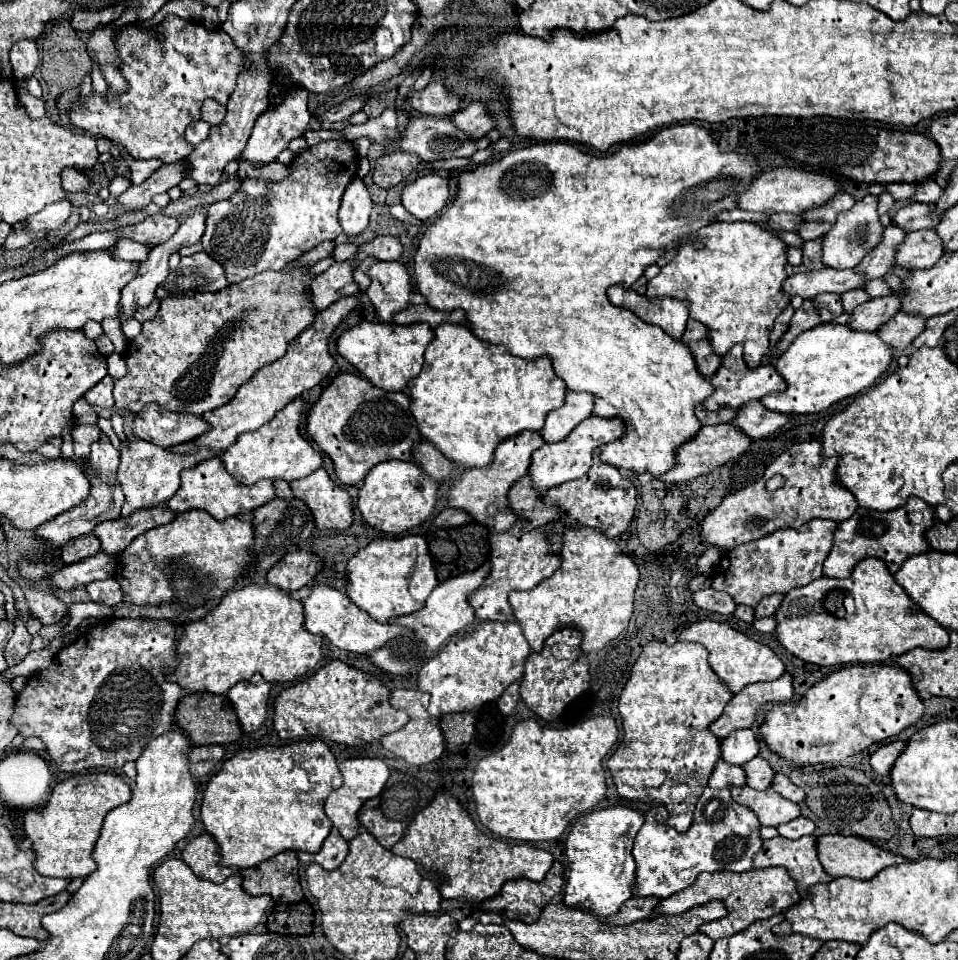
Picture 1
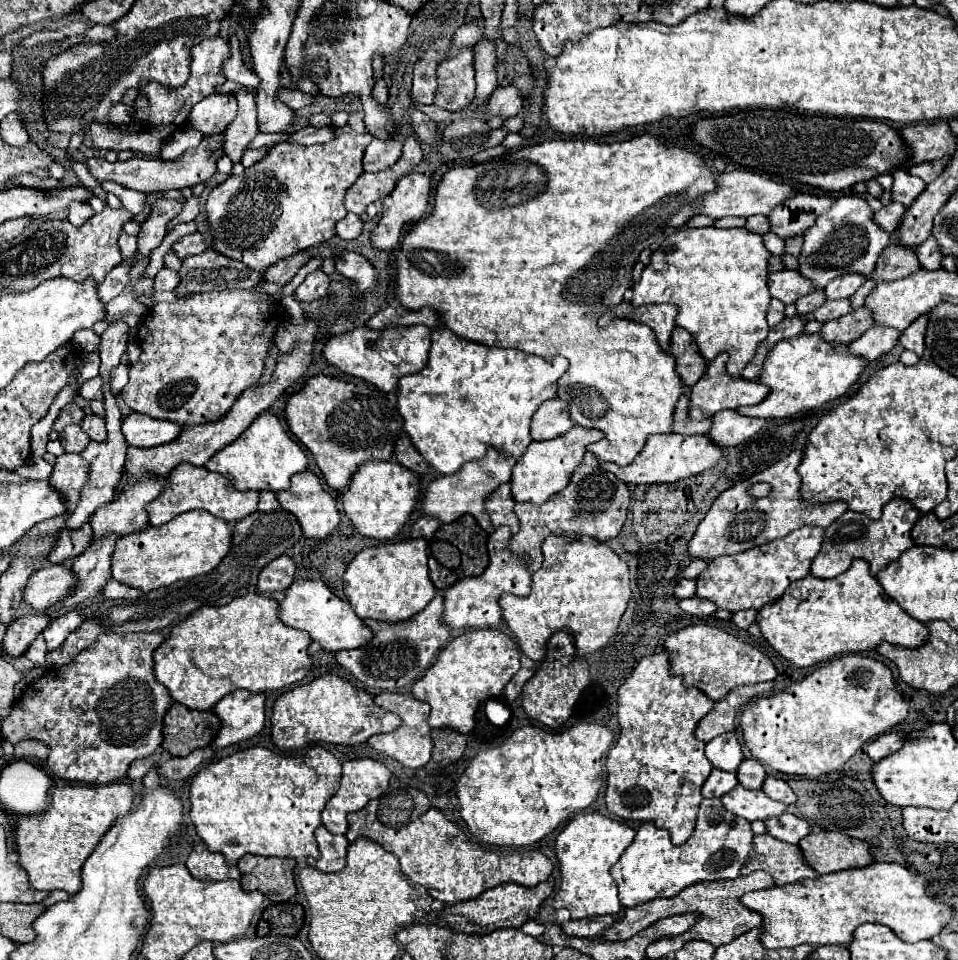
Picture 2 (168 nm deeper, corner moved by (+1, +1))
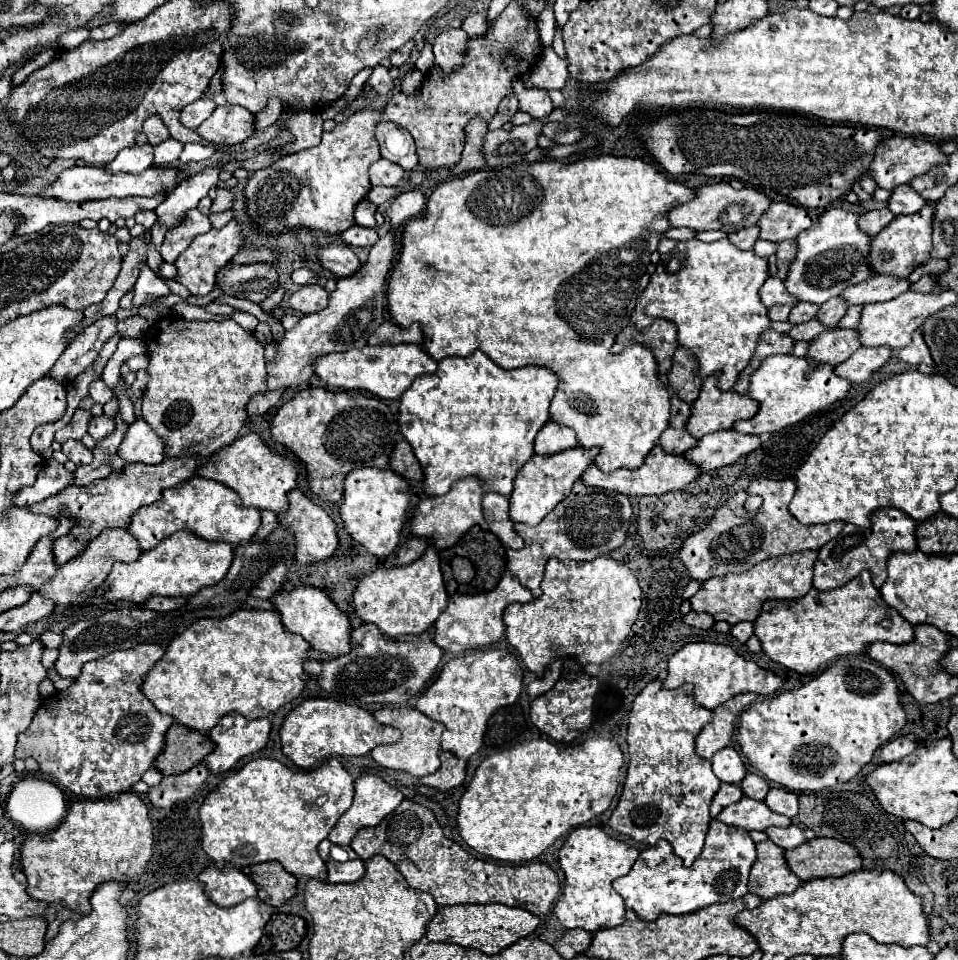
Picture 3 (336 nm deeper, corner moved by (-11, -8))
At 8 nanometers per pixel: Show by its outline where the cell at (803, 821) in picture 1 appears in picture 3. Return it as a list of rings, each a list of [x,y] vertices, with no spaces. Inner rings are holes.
[[[790,825],[790,827],[786,827],[786,829],[782,829],[782,827],[770,827],[770,829],[766,829],[764,833],[768,835],[768,839],[770,839],[772,843],[776,843],[776,845],[782,847],[782,849],[794,849],[794,847],[798,847],[800,843],[806,841],[802,829],[796,827],[796,825]]]

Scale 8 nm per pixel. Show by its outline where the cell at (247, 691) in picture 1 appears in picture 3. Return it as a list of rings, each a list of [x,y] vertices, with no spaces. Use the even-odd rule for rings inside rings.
[[[234,715],[234,725],[230,729],[222,729],[218,723],[208,731],[208,737],[214,741],[214,751],[204,757],[204,765],[210,773],[218,775],[230,771],[238,759],[252,755],[266,747],[270,735],[270,719],[246,719],[242,715]]]

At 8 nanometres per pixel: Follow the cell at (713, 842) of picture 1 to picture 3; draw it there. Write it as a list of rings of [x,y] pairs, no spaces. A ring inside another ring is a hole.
[[[712,819],[710,831],[702,853],[698,855],[698,867],[684,867],[682,859],[676,857],[666,841],[658,841],[654,847],[644,849],[630,873],[618,877],[612,887],[624,897],[626,909],[632,909],[642,921],[654,921],[658,915],[688,915],[714,903],[740,899],[748,893],[748,873],[756,859],[756,847],[748,831],[722,825]]]

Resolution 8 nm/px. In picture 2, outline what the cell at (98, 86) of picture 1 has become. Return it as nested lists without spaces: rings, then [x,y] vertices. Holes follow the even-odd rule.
[[[118,102],[118,104],[114,104],[114,108],[110,108],[110,122],[116,124],[116,126],[128,124],[132,114],[134,114],[132,106],[124,106],[122,102]]]

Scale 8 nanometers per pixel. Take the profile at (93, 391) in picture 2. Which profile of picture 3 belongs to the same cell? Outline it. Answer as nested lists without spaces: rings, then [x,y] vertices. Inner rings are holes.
[[[98,379],[98,381],[90,383],[90,397],[92,397],[96,403],[104,405],[104,403],[108,403],[108,401],[114,397],[114,393],[108,389],[108,385],[106,385],[102,379]]]

